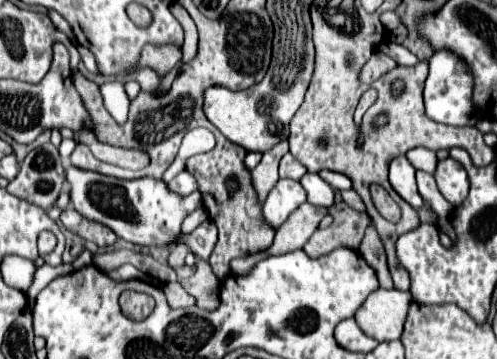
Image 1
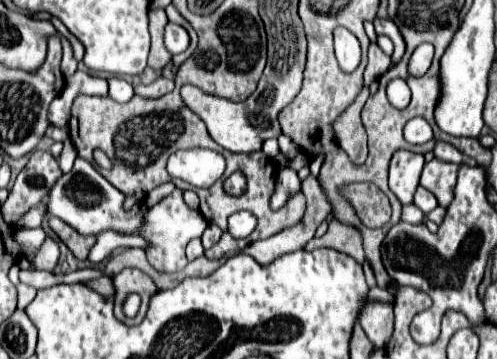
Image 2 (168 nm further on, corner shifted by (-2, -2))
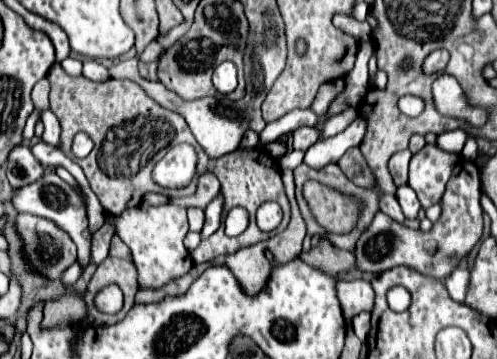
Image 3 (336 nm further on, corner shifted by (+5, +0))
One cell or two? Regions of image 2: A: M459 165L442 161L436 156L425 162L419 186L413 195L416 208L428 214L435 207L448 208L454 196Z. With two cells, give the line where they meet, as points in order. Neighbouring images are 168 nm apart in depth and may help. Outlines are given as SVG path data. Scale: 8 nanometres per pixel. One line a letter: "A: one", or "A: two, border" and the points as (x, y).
A: two, border (419, 186), (423, 186), (439, 205)

